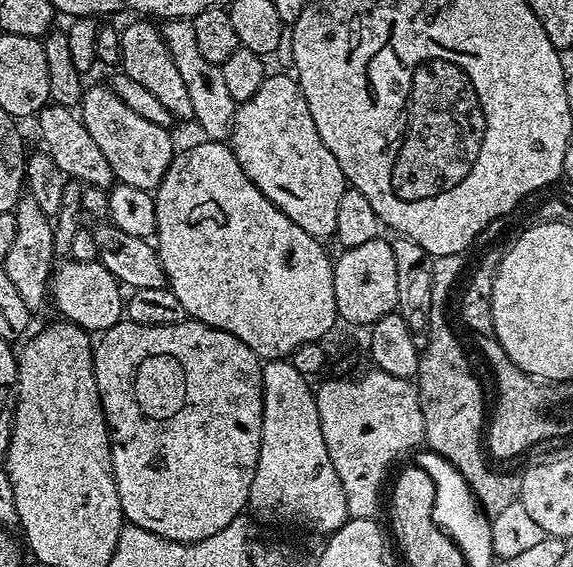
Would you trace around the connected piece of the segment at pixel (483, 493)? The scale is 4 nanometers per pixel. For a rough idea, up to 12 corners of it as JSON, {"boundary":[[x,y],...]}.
{"boundary":[[430,323],[423,442],[492,519],[521,477],[491,470],[483,390],[450,324]]}

